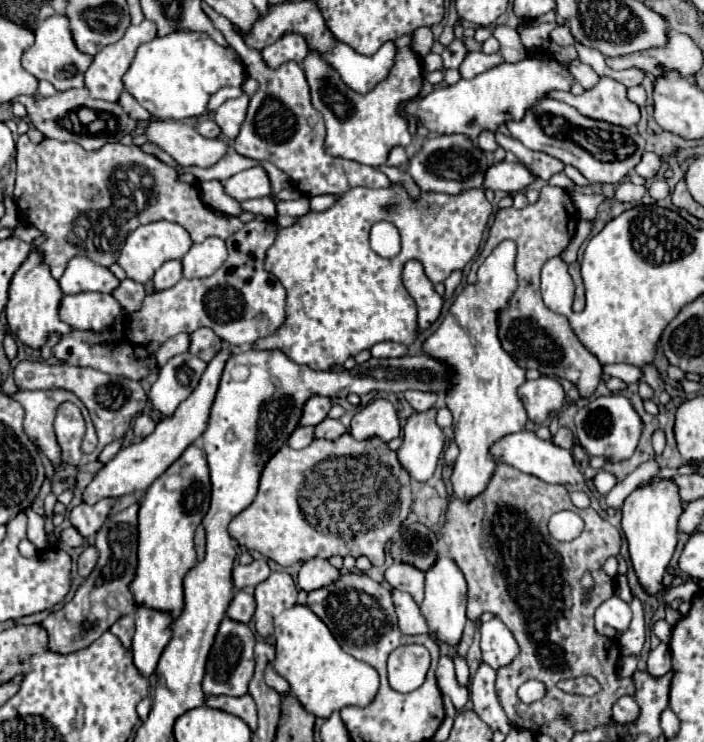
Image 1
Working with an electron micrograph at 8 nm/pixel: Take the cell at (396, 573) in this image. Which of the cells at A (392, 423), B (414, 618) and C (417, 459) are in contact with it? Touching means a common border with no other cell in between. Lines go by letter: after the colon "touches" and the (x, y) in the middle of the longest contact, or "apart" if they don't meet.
A: apart
B: touches (408, 593)
C: apart

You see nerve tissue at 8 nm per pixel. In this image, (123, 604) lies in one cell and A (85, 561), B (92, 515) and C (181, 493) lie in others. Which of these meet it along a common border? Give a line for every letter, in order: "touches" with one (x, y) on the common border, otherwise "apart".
A: touches (96, 560)
B: touches (102, 524)
C: touches (136, 557)

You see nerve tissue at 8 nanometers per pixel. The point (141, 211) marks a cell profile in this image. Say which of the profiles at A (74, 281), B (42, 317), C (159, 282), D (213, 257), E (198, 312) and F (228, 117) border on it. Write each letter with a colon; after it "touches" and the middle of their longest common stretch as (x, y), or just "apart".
A: touches (81, 256)
B: touches (46, 263)
C: apart
D: touches (209, 237)
E: touches (234, 232)
F: apart

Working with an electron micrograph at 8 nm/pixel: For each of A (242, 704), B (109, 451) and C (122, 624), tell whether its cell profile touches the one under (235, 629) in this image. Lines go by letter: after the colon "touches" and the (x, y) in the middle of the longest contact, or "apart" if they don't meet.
A: touches (227, 695)
B: apart
C: apart

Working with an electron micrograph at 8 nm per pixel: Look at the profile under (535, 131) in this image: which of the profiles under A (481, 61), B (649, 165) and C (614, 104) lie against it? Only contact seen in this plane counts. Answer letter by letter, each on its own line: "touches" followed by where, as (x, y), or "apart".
A: apart
B: touches (638, 162)
C: touches (590, 117)

